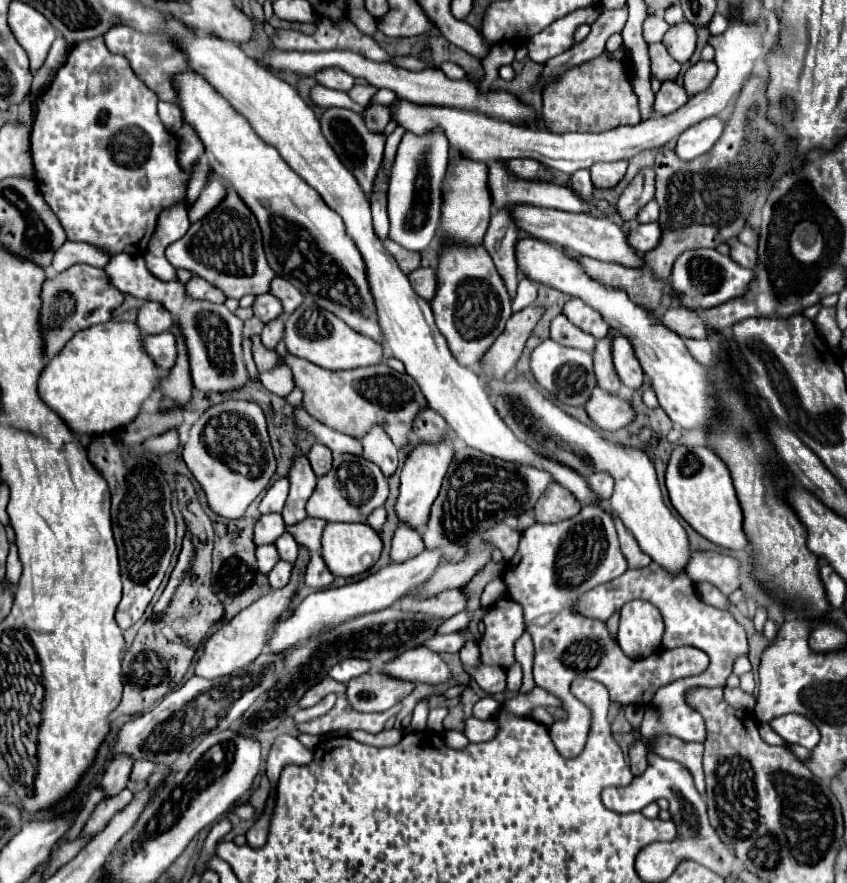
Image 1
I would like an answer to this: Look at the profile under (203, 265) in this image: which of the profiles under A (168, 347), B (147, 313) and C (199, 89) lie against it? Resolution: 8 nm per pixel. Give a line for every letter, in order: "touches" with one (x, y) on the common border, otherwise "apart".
A: apart
B: apart
C: touches (249, 211)

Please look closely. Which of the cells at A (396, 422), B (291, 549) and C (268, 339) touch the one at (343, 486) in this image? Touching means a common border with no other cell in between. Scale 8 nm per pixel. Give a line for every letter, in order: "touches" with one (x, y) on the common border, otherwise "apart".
A: apart
B: apart
C: apart

